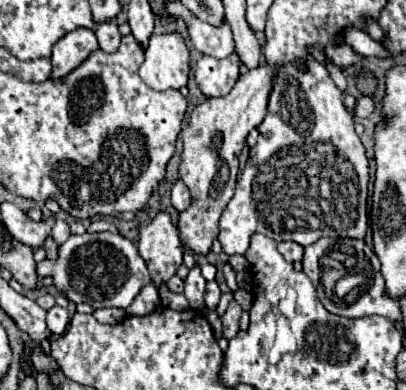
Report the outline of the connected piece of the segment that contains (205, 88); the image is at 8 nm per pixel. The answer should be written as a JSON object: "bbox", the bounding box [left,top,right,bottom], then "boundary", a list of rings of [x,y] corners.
{"bbox":[195,54,241,98],"boundary":[[[237,54],[229,58],[215,60],[211,56],[201,56],[195,64],[195,82],[205,98],[227,96],[235,82],[239,80],[239,66],[241,60]]]}

